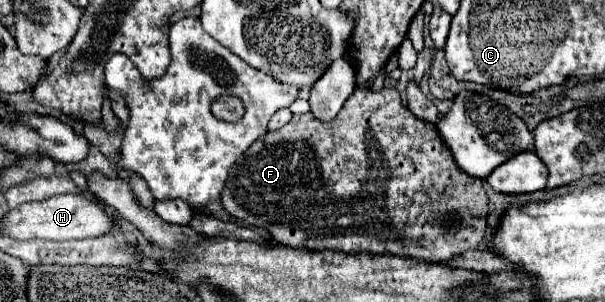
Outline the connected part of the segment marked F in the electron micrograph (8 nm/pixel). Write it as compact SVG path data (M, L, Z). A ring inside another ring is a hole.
M356 87L354 93L344 103L342 111L332 121L320 123L310 113L304 113L304 115L294 115L292 121L284 129L266 133L264 137L254 141L236 159L236 163L230 167L224 191L220 195L220 203L222 203L222 207L226 209L228 215L246 221L252 227L266 229L274 237L274 241L278 241L282 245L288 245L288 247L334 249L334 251L344 251L344 253L368 251L368 253L376 253L376 255L384 253L384 251L392 251L392 255L416 257L416 259L424 259L424 261L430 261L430 263L440 263L440 261L444 263L452 257L462 255L468 249L476 249L484 239L486 219L488 219L488 197L486 197L482 181L472 179L470 175L464 175L464 171L458 169L450 149L446 147L446 143L440 137L436 125L414 117L410 113L410 109L402 105L400 93L394 87L388 87L388 89L382 89L382 91L370 91L366 87ZM348 161L354 161L354 171L348 169Z

